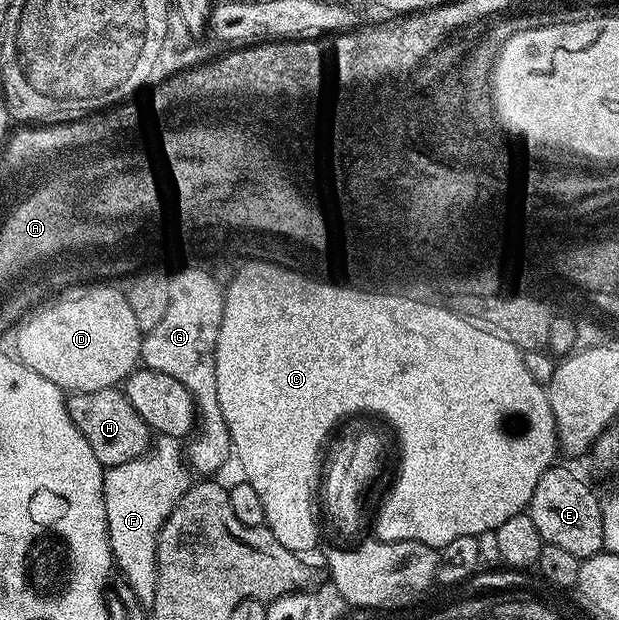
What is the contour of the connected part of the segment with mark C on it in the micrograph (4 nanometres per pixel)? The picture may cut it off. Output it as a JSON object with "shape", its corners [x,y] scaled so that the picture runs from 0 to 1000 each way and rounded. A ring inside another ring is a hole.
{"shape":[[[410,426],[410,431],[397,432],[373,460],[360,534],[355,537],[354,558],[346,565],[351,648],[357,655],[363,687],[373,702],[378,740],[386,740],[386,755],[393,760],[391,773],[402,784],[409,784],[409,790],[415,790],[415,798],[422,802],[422,816],[428,816],[428,848],[438,856],[441,868],[447,868],[447,874],[460,881],[460,887],[496,894],[507,877],[517,876],[517,865],[511,856],[511,818],[504,808],[502,747],[507,744],[509,723],[519,719],[525,700],[489,694],[489,687],[502,681],[502,671],[562,666],[569,660],[612,660],[612,665],[632,671],[632,677],[643,685],[653,726],[649,773],[637,789],[637,798],[619,806],[616,832],[603,842],[604,869],[622,874],[666,871],[708,887],[732,874],[732,868],[779,866],[780,858],[798,860],[800,853],[809,848],[809,842],[840,831],[856,815],[858,798],[874,765],[880,765],[880,758],[898,747],[900,705],[893,661],[887,655],[882,624],[864,615],[855,597],[848,597],[845,568],[814,547],[766,529],[758,515],[708,489],[662,484],[648,474],[637,476],[617,477],[612,471],[588,471],[585,463],[577,463],[572,469],[522,463],[519,458],[501,456],[472,444],[470,439],[451,437],[451,432],[425,426]]]}

